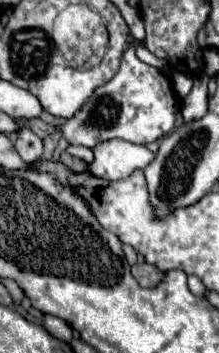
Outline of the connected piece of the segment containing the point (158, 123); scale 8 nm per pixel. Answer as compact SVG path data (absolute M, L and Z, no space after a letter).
M132 42L132 46L124 52L116 76L104 86L98 86L88 102L72 118L64 120L60 132L68 144L94 148L96 144L114 138L134 144L150 144L172 132L176 114L180 110L180 100L176 98L172 84L166 74L162 74L162 70L138 60L134 52L136 46L138 42Z

